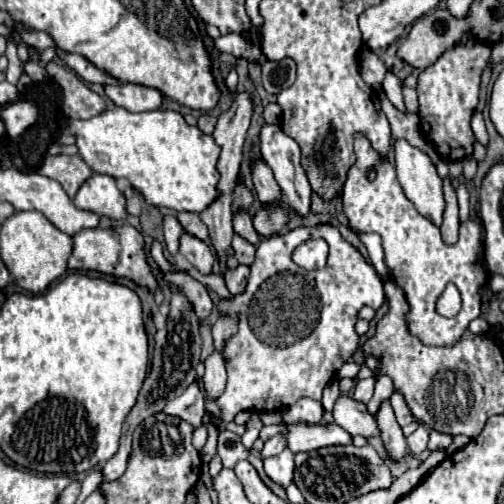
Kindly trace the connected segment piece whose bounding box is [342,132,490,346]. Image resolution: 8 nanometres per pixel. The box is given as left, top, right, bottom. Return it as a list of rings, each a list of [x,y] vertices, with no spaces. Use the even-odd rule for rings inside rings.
[[[358,132],[354,134],[354,154],[356,154],[356,162],[352,164],[346,184],[344,184],[344,196],[342,196],[342,206],[344,206],[344,214],[348,218],[348,224],[354,232],[362,234],[362,232],[378,232],[382,236],[384,242],[384,262],[388,268],[390,278],[404,290],[406,302],[408,302],[408,312],[406,312],[406,324],[410,334],[414,334],[422,344],[426,346],[452,346],[460,340],[460,336],[466,332],[468,324],[480,316],[480,304],[482,304],[482,288],[488,284],[490,274],[486,272],[484,264],[482,264],[482,222],[480,218],[470,218],[466,222],[460,224],[460,236],[456,244],[444,244],[444,240],[440,238],[440,228],[430,222],[428,218],[424,218],[414,204],[404,196],[398,178],[396,178],[396,170],[394,166],[382,158],[368,142],[368,138]],[[376,170],[376,178],[368,180],[368,172]],[[452,282],[456,284],[456,288],[462,294],[462,310],[458,312],[458,316],[454,318],[444,318],[436,312],[436,302],[442,296],[446,284]]]

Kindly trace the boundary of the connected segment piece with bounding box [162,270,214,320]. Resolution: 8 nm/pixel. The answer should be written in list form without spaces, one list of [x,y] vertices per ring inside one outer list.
[[[176,270],[176,272],[162,272],[162,280],[166,284],[174,284],[178,290],[182,290],[186,294],[192,310],[196,312],[196,316],[200,320],[204,320],[212,312],[214,304],[212,304],[210,296],[208,296],[208,290],[196,278],[188,276],[186,272]]]

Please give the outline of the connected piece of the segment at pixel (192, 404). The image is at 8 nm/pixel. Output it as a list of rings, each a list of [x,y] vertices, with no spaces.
[[[192,384],[192,386],[188,386],[188,390],[184,394],[174,398],[172,402],[168,402],[162,412],[168,416],[180,416],[182,420],[186,420],[194,428],[198,428],[200,418],[204,414],[204,394],[198,388],[198,384]]]

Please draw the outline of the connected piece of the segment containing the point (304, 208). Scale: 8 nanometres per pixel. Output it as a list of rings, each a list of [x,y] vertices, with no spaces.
[[[264,124],[260,128],[260,154],[264,158],[264,162],[274,170],[274,176],[276,176],[276,182],[284,194],[284,202],[294,210],[298,212],[300,216],[306,216],[310,212],[310,194],[312,194],[312,188],[310,188],[310,182],[306,178],[306,172],[300,164],[300,146],[296,144],[294,138],[286,136],[280,126],[274,126],[274,124]]]

